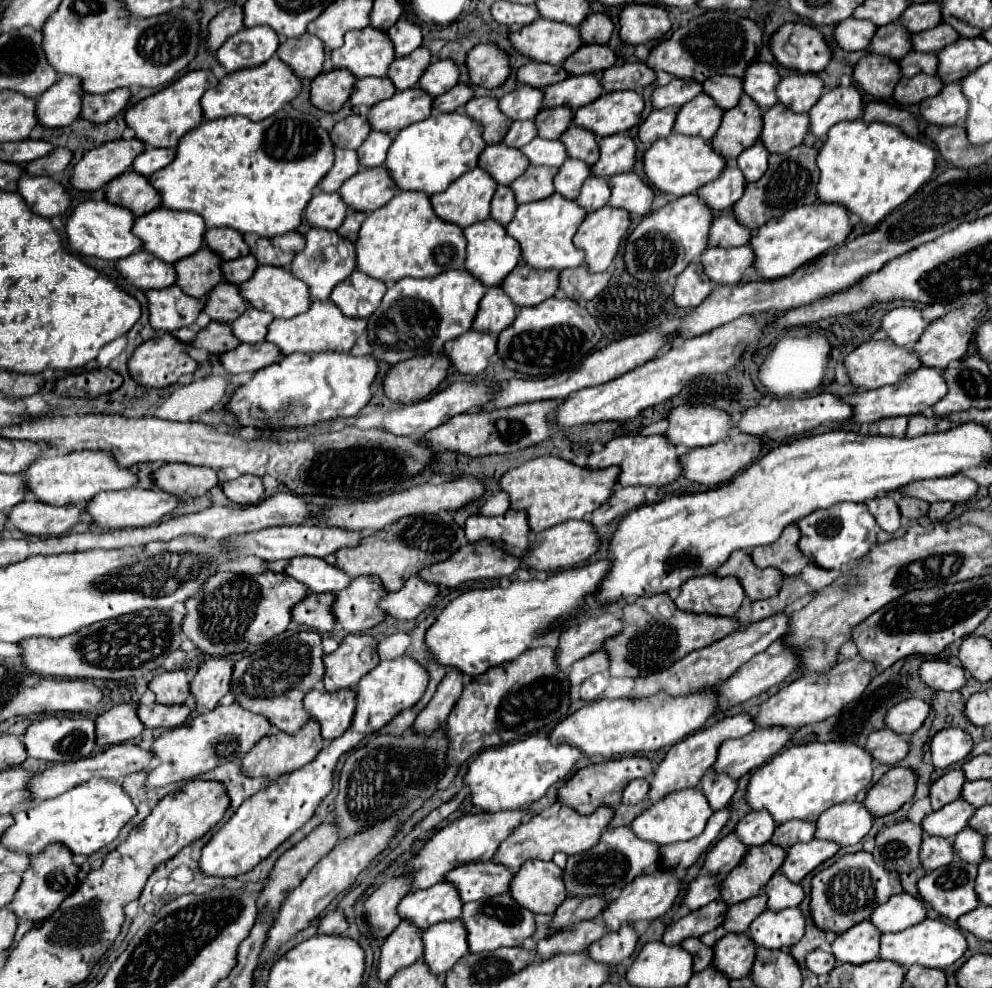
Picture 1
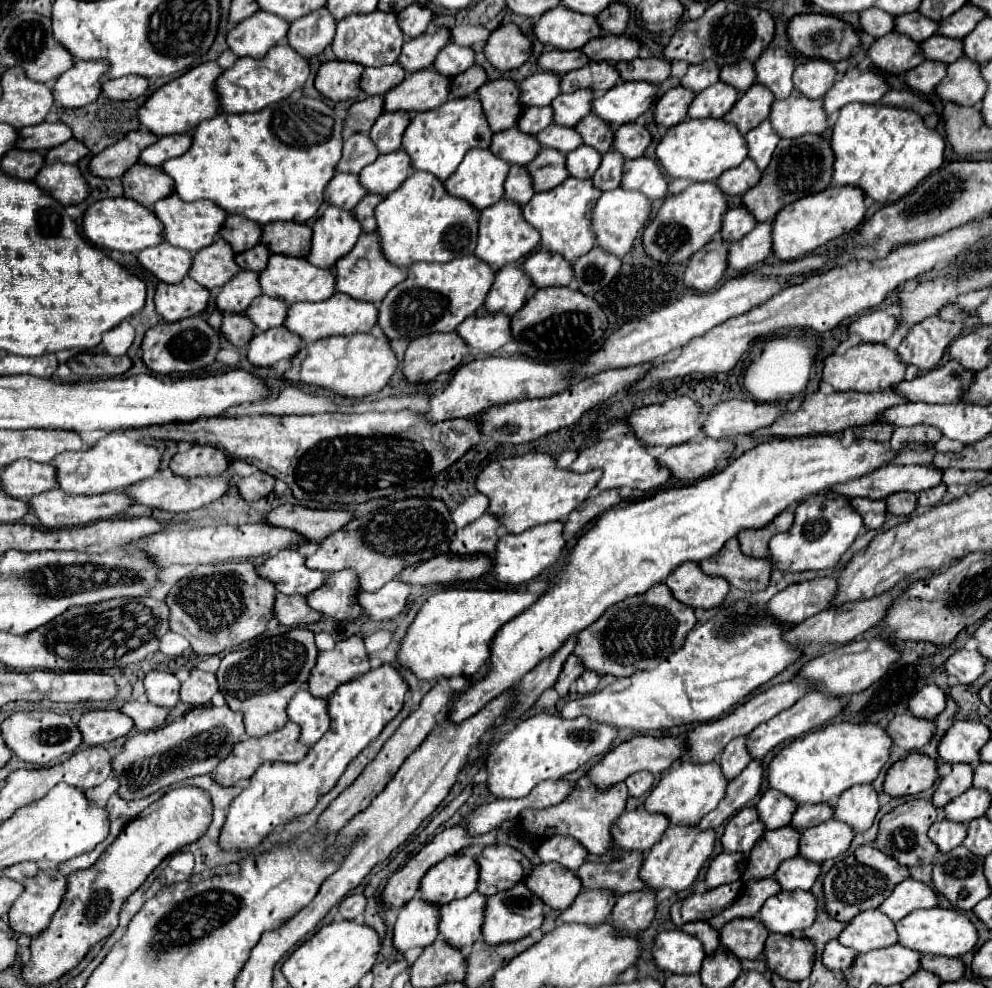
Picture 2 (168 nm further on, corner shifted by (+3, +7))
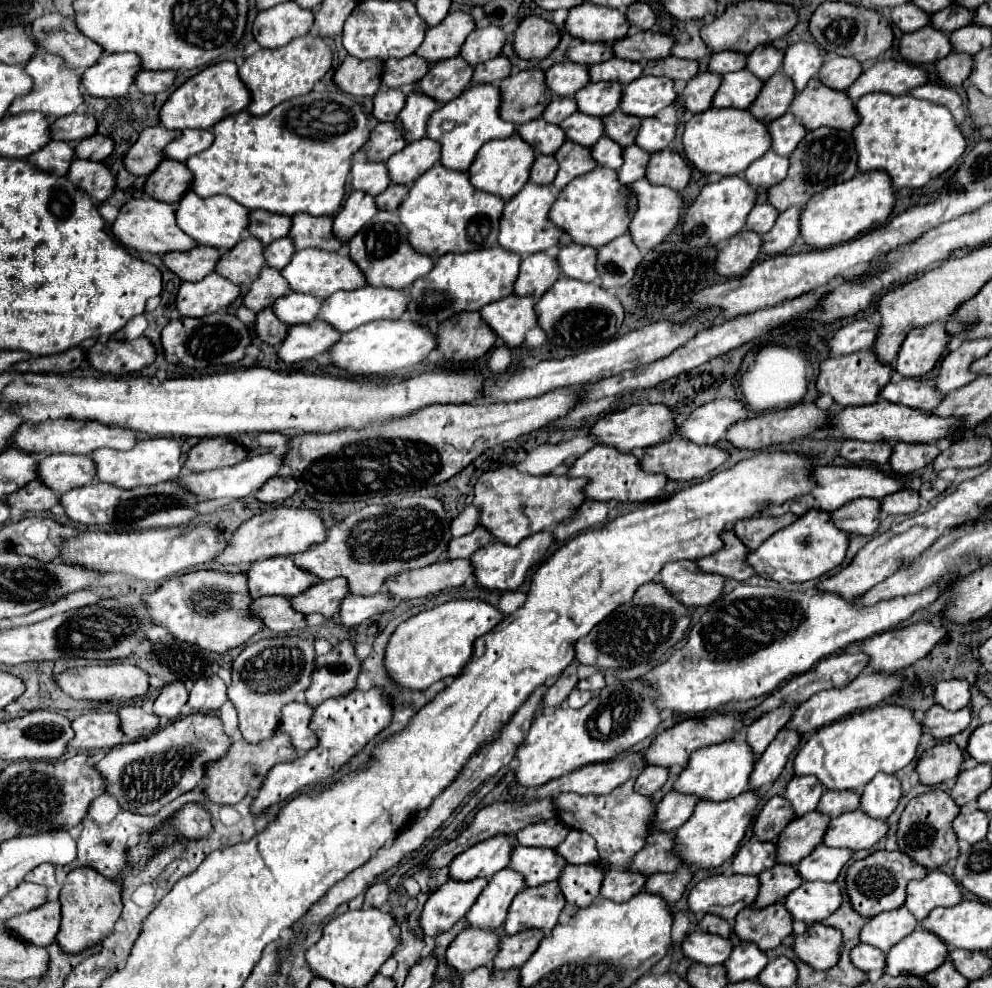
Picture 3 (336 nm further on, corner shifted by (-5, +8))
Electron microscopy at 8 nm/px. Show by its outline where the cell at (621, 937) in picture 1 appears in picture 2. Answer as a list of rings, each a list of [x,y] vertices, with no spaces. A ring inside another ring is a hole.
[[[647,887],[641,891],[631,891],[621,895],[611,913],[613,925],[621,931],[631,931],[631,933],[645,931],[655,917],[657,909],[655,895],[657,893],[649,891]]]

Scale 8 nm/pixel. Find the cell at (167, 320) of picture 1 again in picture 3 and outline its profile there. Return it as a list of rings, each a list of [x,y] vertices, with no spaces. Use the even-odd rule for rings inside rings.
[[[211,272],[199,282],[183,282],[175,306],[183,316],[201,318],[219,308],[227,308],[239,296],[239,286]]]

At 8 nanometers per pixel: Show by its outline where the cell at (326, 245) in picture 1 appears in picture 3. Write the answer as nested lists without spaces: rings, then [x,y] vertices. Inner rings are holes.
[[[353,192],[333,220],[333,234],[337,240],[347,244],[349,238],[353,238],[375,216],[375,212],[377,208],[373,196],[367,196],[365,192]]]

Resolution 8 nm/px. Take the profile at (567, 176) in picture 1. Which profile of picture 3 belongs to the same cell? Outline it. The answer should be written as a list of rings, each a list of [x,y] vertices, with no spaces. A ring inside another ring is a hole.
[[[601,136],[601,138],[597,140],[597,144],[591,148],[591,158],[593,158],[599,166],[617,170],[617,168],[621,166],[621,162],[623,162],[623,158],[621,158],[621,146],[617,146],[611,138]]]

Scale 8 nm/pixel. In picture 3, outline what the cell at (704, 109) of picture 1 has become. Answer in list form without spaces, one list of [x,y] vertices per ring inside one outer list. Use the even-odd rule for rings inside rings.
[[[747,70],[725,74],[719,90],[715,92],[715,108],[747,108],[761,90],[761,80],[753,78]]]

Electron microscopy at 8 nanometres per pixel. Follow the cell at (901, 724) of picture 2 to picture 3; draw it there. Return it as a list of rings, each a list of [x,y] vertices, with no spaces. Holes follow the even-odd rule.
[[[935,704],[927,710],[921,726],[923,726],[923,734],[933,736],[935,740],[945,740],[945,738],[955,736],[961,730],[965,730],[969,722],[971,722],[969,708],[949,712],[949,710],[941,708],[939,704]]]

